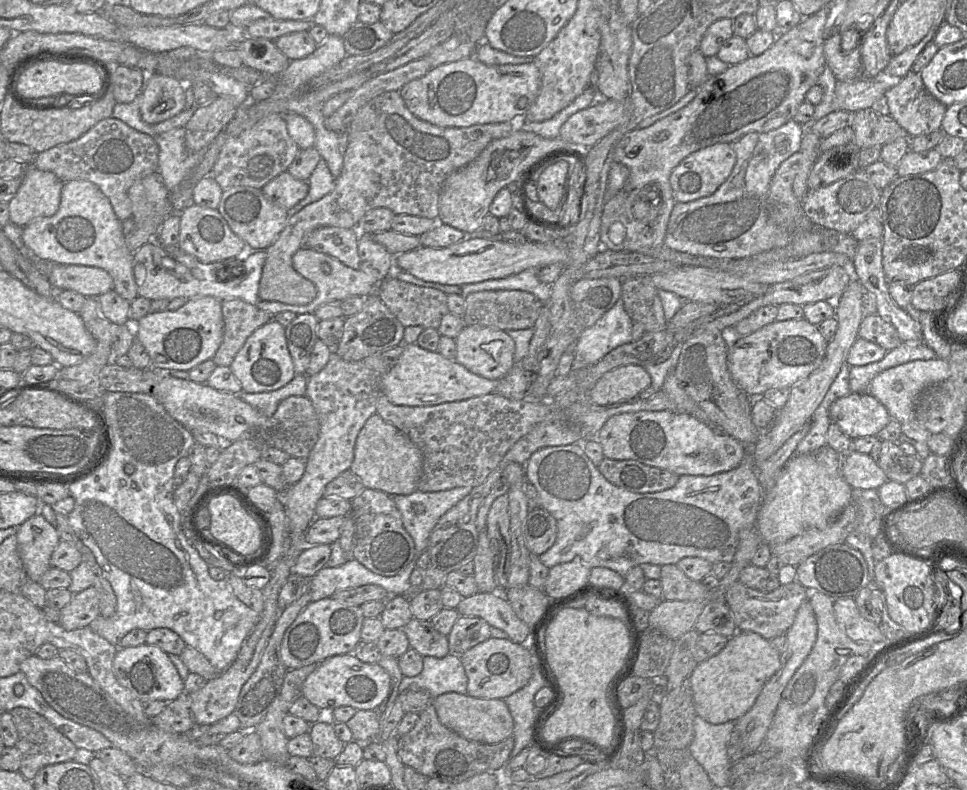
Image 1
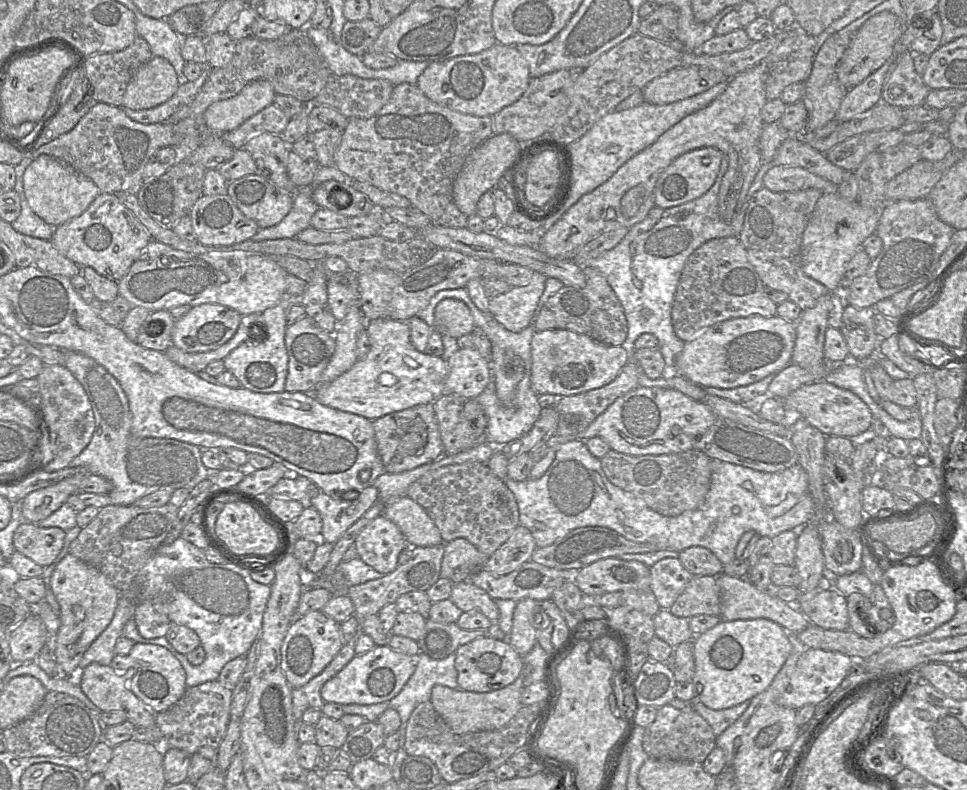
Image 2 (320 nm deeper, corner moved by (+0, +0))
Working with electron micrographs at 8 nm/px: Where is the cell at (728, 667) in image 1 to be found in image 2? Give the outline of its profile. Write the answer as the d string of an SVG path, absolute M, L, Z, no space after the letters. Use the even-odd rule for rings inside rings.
M758 618L721 620L694 638L696 699L713 710L739 705L766 690L791 653L788 632L776 622Z

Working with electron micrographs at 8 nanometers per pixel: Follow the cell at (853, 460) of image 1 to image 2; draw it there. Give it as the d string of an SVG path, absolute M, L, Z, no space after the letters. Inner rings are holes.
M717 418L712 426L697 437L693 449L702 451L710 459L729 462L761 472L775 473L798 464L797 453L789 438L724 418Z

